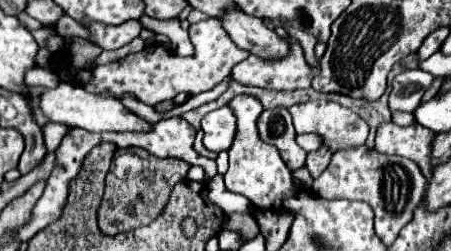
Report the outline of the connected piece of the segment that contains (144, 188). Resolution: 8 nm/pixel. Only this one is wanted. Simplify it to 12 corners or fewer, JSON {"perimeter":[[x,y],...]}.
{"perimeter":[[118,149],[100,231],[150,225],[190,163]]}

